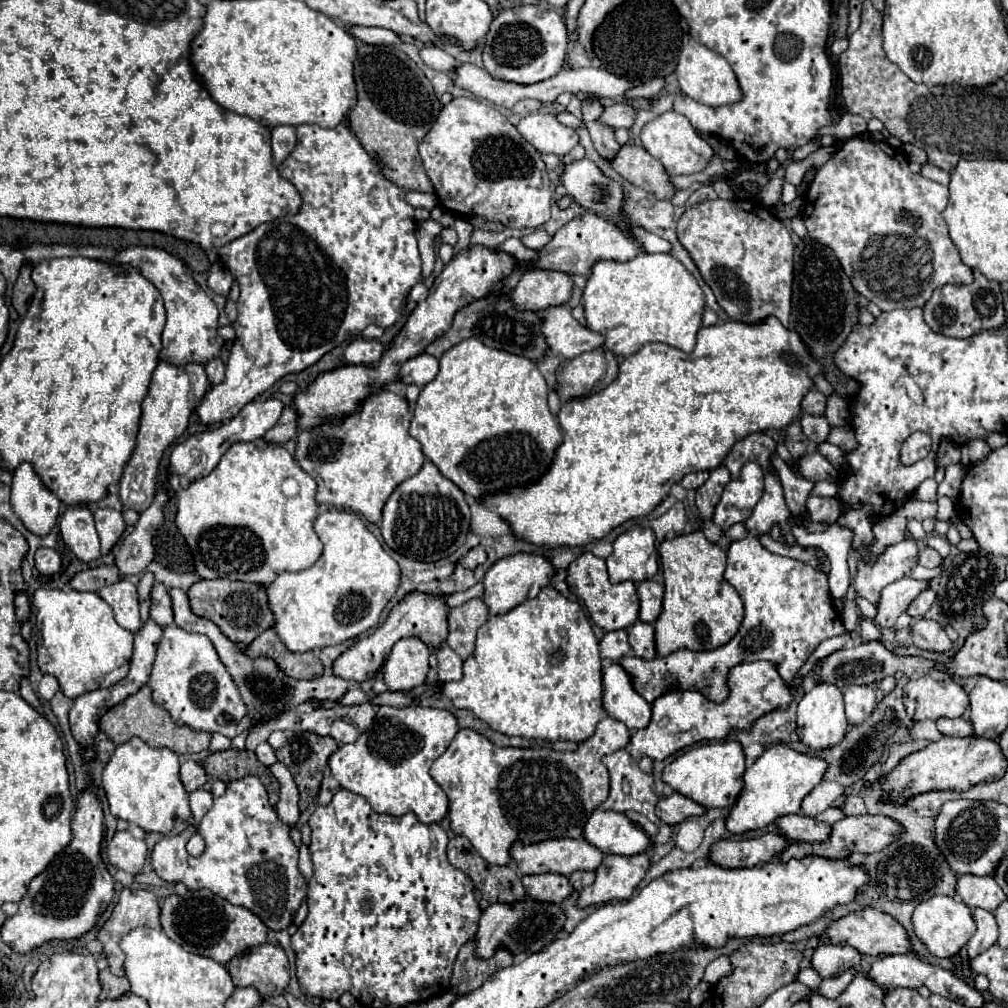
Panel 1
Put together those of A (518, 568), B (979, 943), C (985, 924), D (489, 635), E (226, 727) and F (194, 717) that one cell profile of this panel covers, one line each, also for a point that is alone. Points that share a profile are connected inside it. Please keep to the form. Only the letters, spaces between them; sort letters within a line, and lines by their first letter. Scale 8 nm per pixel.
A
B C
D
E F

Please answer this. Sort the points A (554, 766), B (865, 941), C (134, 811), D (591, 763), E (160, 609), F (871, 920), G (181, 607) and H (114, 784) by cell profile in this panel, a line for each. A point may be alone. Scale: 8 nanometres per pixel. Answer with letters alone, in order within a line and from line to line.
A D
B F
C H
E
G

